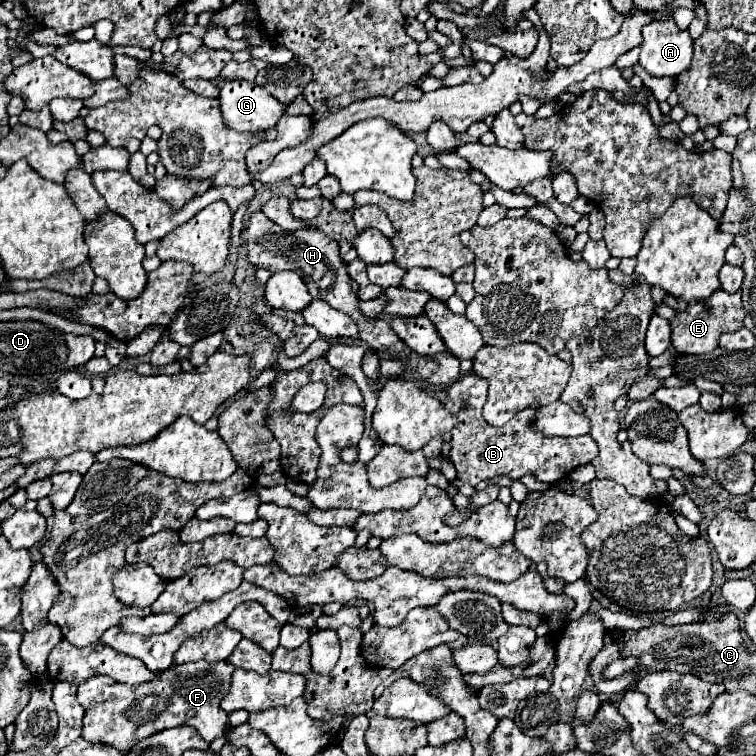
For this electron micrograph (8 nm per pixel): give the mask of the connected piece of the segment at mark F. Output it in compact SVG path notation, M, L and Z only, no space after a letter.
M227 661L183 663L183 665L169 667L157 679L153 679L149 683L141 683L137 687L117 683L107 675L95 675L95 677L87 679L85 683L81 683L79 689L77 689L77 699L79 699L81 707L85 709L81 737L85 741L89 741L89 743L105 743L105 745L111 745L111 747L119 749L121 753L127 753L135 743L139 743L141 739L151 737L151 735L155 735L155 733L159 733L163 729L171 729L171 727L179 727L179 725L191 725L191 727L197 729L197 733L207 743L211 743L211 741L225 735L223 727L227 725L227 713L221 711L219 703L229 691L233 669L235 667L231 667Z

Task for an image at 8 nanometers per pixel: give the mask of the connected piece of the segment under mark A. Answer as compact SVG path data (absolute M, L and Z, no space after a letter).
M673 19L671 21L653 21L643 27L643 43L641 43L641 55L639 63L641 67L653 75L653 77L677 77L679 73L687 71L693 57L693 39L687 31L679 29Z

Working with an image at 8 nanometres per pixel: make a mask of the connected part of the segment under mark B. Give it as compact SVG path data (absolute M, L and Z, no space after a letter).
M467 373L461 381L453 383L447 389L447 401L445 401L445 409L457 417L457 427L453 433L453 443L451 443L451 461L457 469L457 479L463 483L469 483L471 487L475 487L477 483L485 481L485 479L493 479L497 475L505 475L509 479L521 479L525 473L531 473L535 479L545 481L545 483L557 483L561 479L565 479L575 467L591 463L593 457L597 455L597 445L589 435L583 437L545 437L537 431L531 429L531 415L535 413L533 409L525 409L519 415L515 415L515 419L511 419L509 423L505 423L503 427L491 427L483 417L481 417L481 409L485 405L487 399L487 381L481 379L475 373Z

